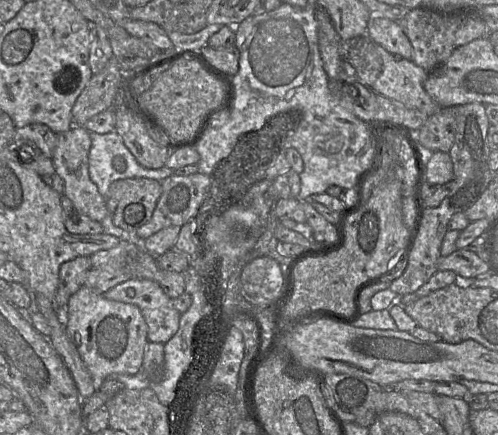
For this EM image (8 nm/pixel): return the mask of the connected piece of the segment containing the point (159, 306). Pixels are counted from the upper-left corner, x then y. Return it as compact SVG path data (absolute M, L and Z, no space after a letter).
M130 279L103 293L103 296L109 300L137 306L147 324L147 337L149 342L165 344L179 329L181 314L173 308L172 300L164 293L160 285L155 281L149 279Z

